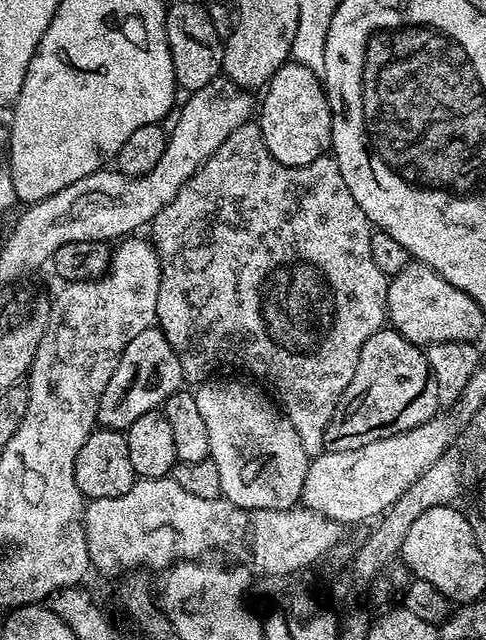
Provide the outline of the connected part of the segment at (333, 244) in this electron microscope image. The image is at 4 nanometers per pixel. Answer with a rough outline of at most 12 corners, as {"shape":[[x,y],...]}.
{"shape":[[239,125],[154,217],[186,380],[326,450],[390,276],[337,160]]}

